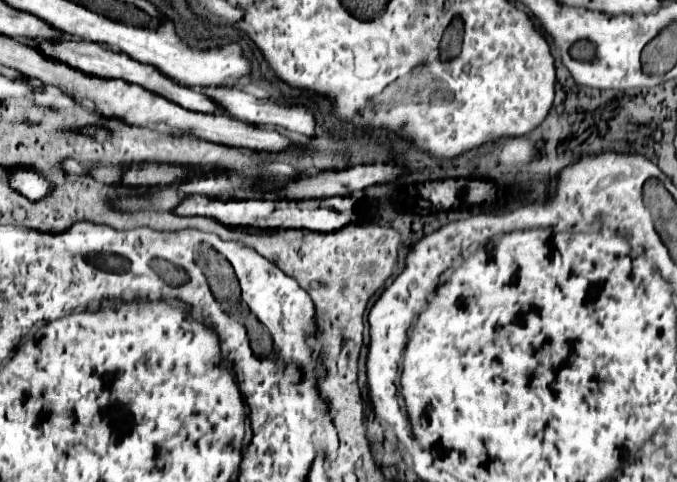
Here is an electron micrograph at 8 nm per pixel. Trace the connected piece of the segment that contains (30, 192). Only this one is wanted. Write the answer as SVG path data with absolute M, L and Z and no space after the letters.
M14 169L8 183L28 199L42 199L48 193L48 183L32 169Z

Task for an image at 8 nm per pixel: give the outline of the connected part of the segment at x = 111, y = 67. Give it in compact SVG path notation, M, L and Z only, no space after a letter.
M58 39L58 41L42 41L42 43L36 43L36 49L42 55L46 55L48 59L54 59L54 61L60 61L64 65L76 67L78 71L82 71L86 75L100 77L100 79L122 79L122 81L128 81L128 83L136 83L136 85L140 85L144 89L150 89L154 93L162 93L172 103L176 103L176 105L180 105L184 109L190 109L190 111L206 111L206 113L220 113L222 111L218 107L218 103L214 103L214 99L210 99L210 97L206 97L202 93L196 93L190 87L184 87L184 85L168 79L166 75L158 73L156 67L150 67L146 63L136 63L126 53L114 53L110 49L104 49L98 43L92 43L92 41L76 41L76 39L74 41Z

